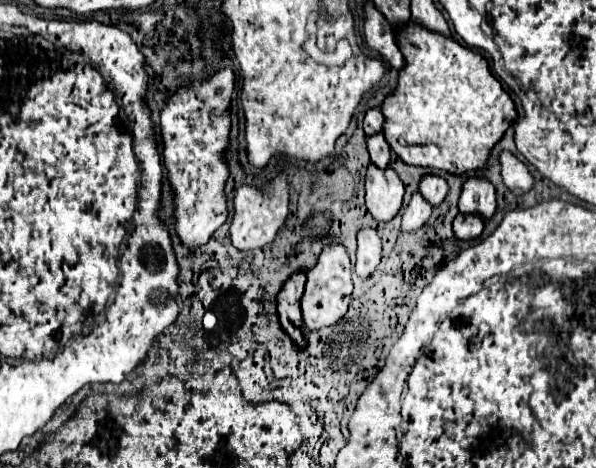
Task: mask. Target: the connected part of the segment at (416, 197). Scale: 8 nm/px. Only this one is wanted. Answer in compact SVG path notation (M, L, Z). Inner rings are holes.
M416 191L408 203L408 207L404 209L404 215L402 215L402 231L414 231L414 229L420 229L428 217L432 213L432 205L422 197L420 191Z

